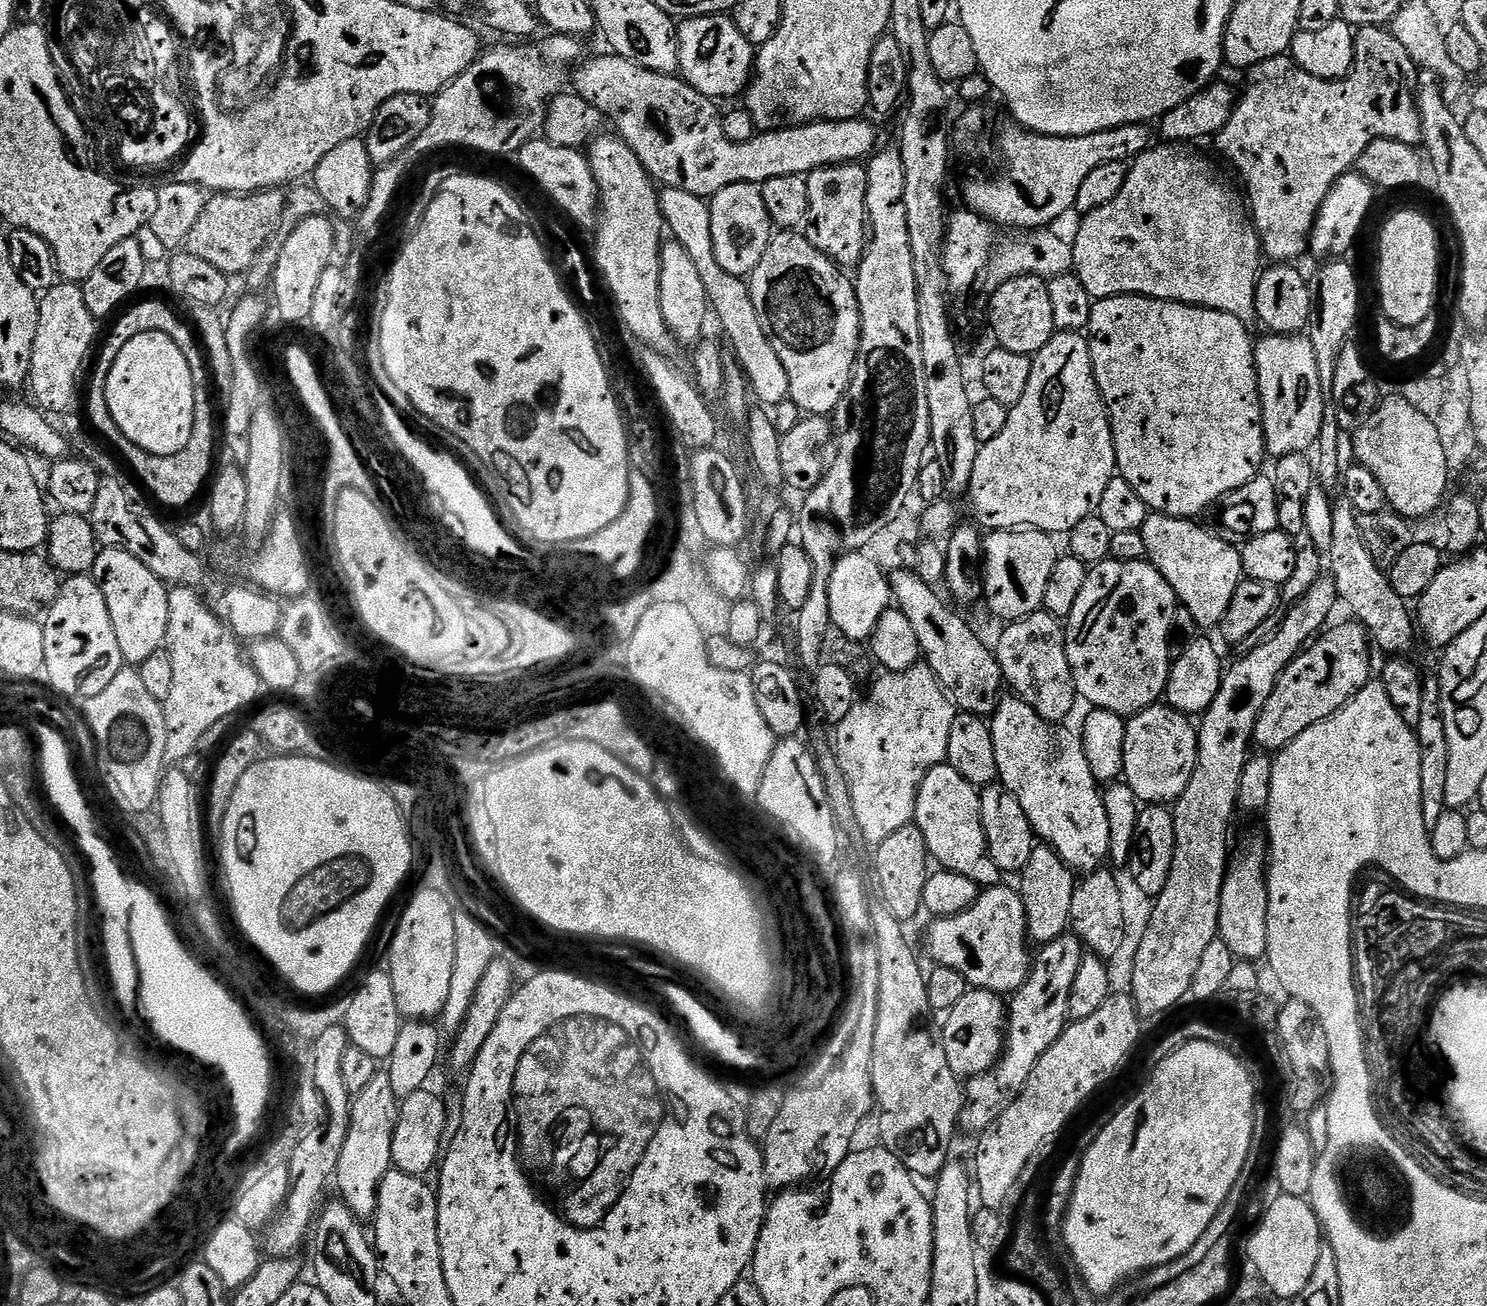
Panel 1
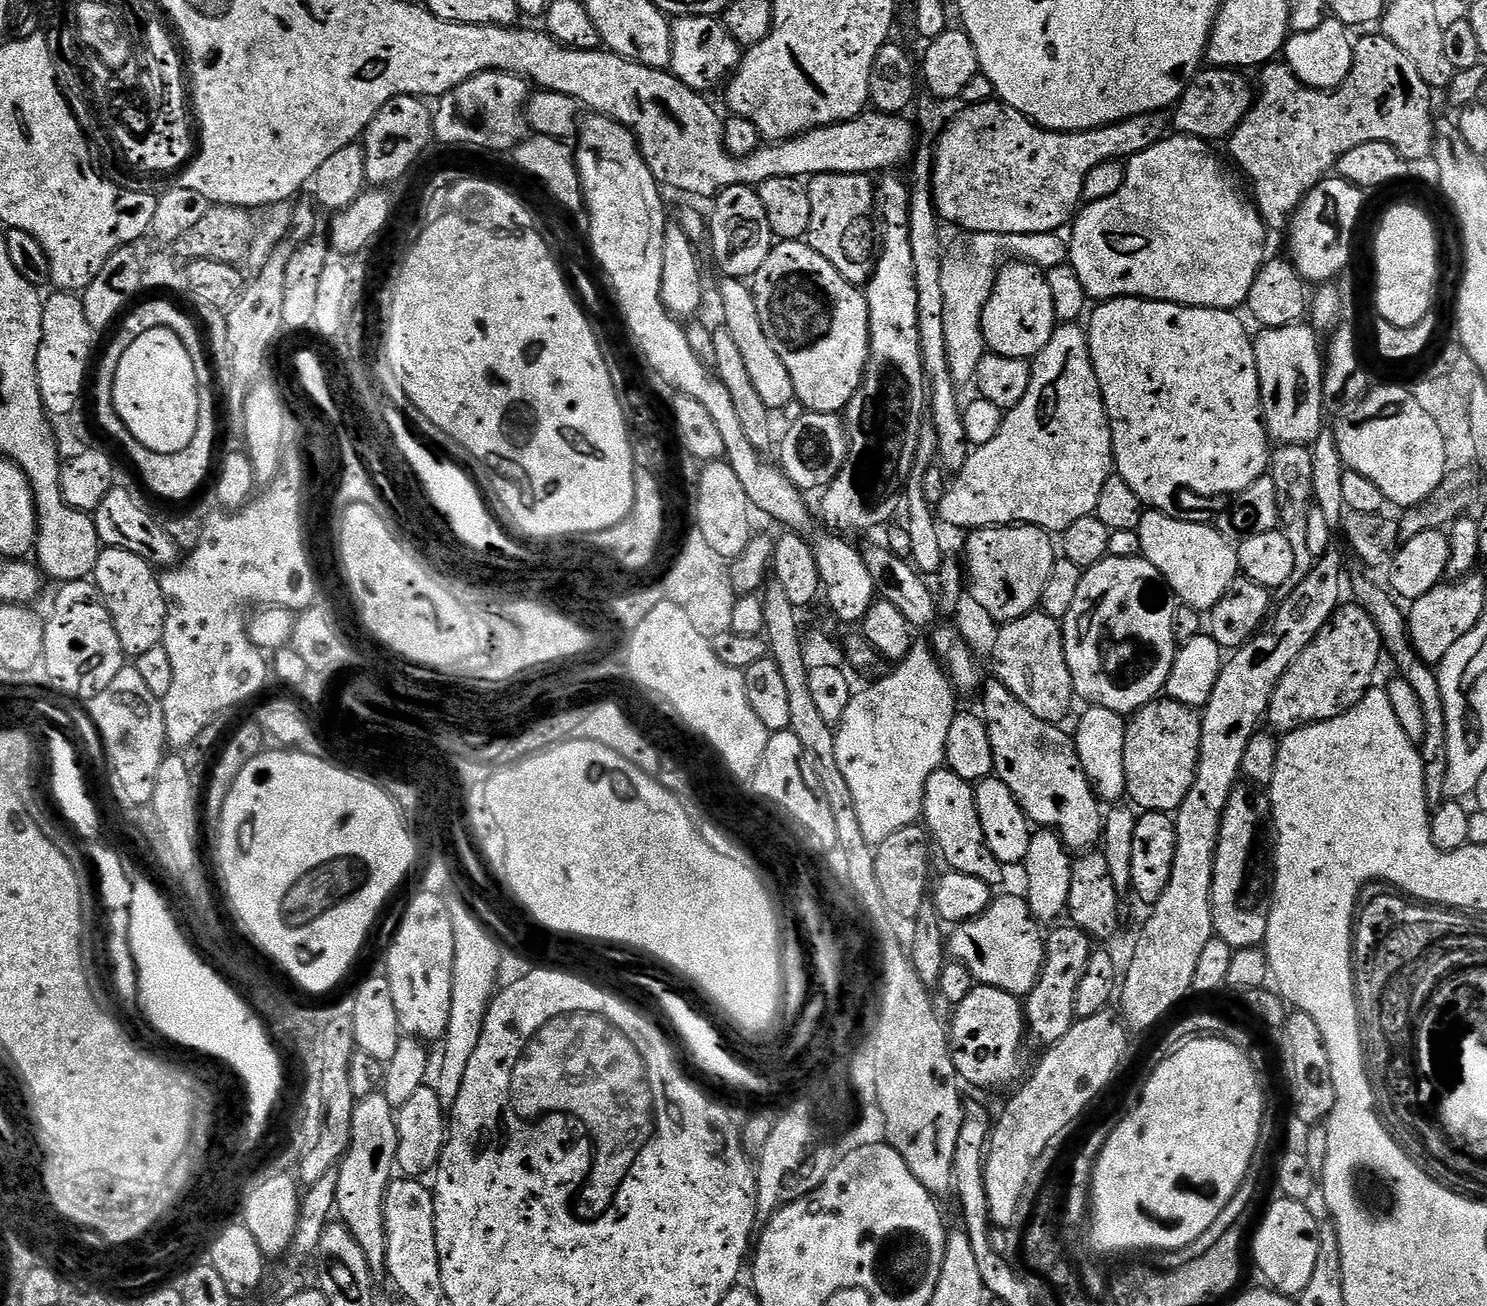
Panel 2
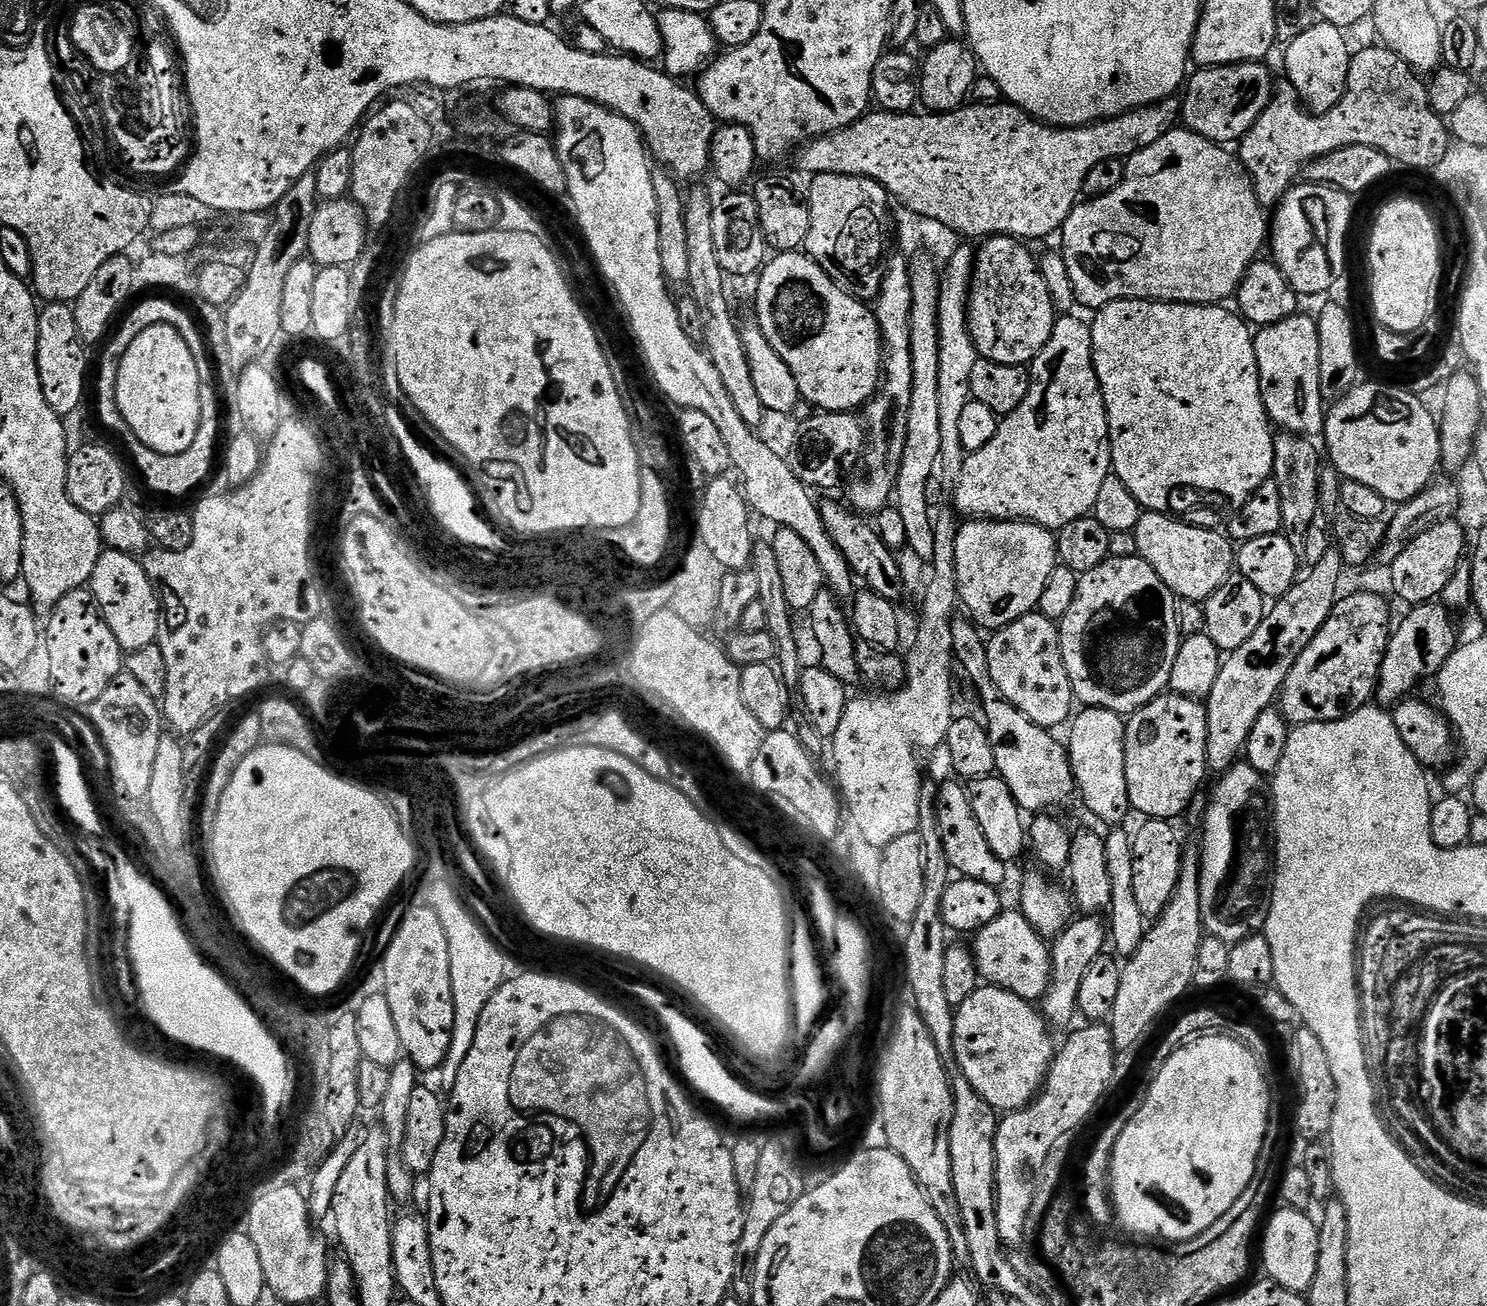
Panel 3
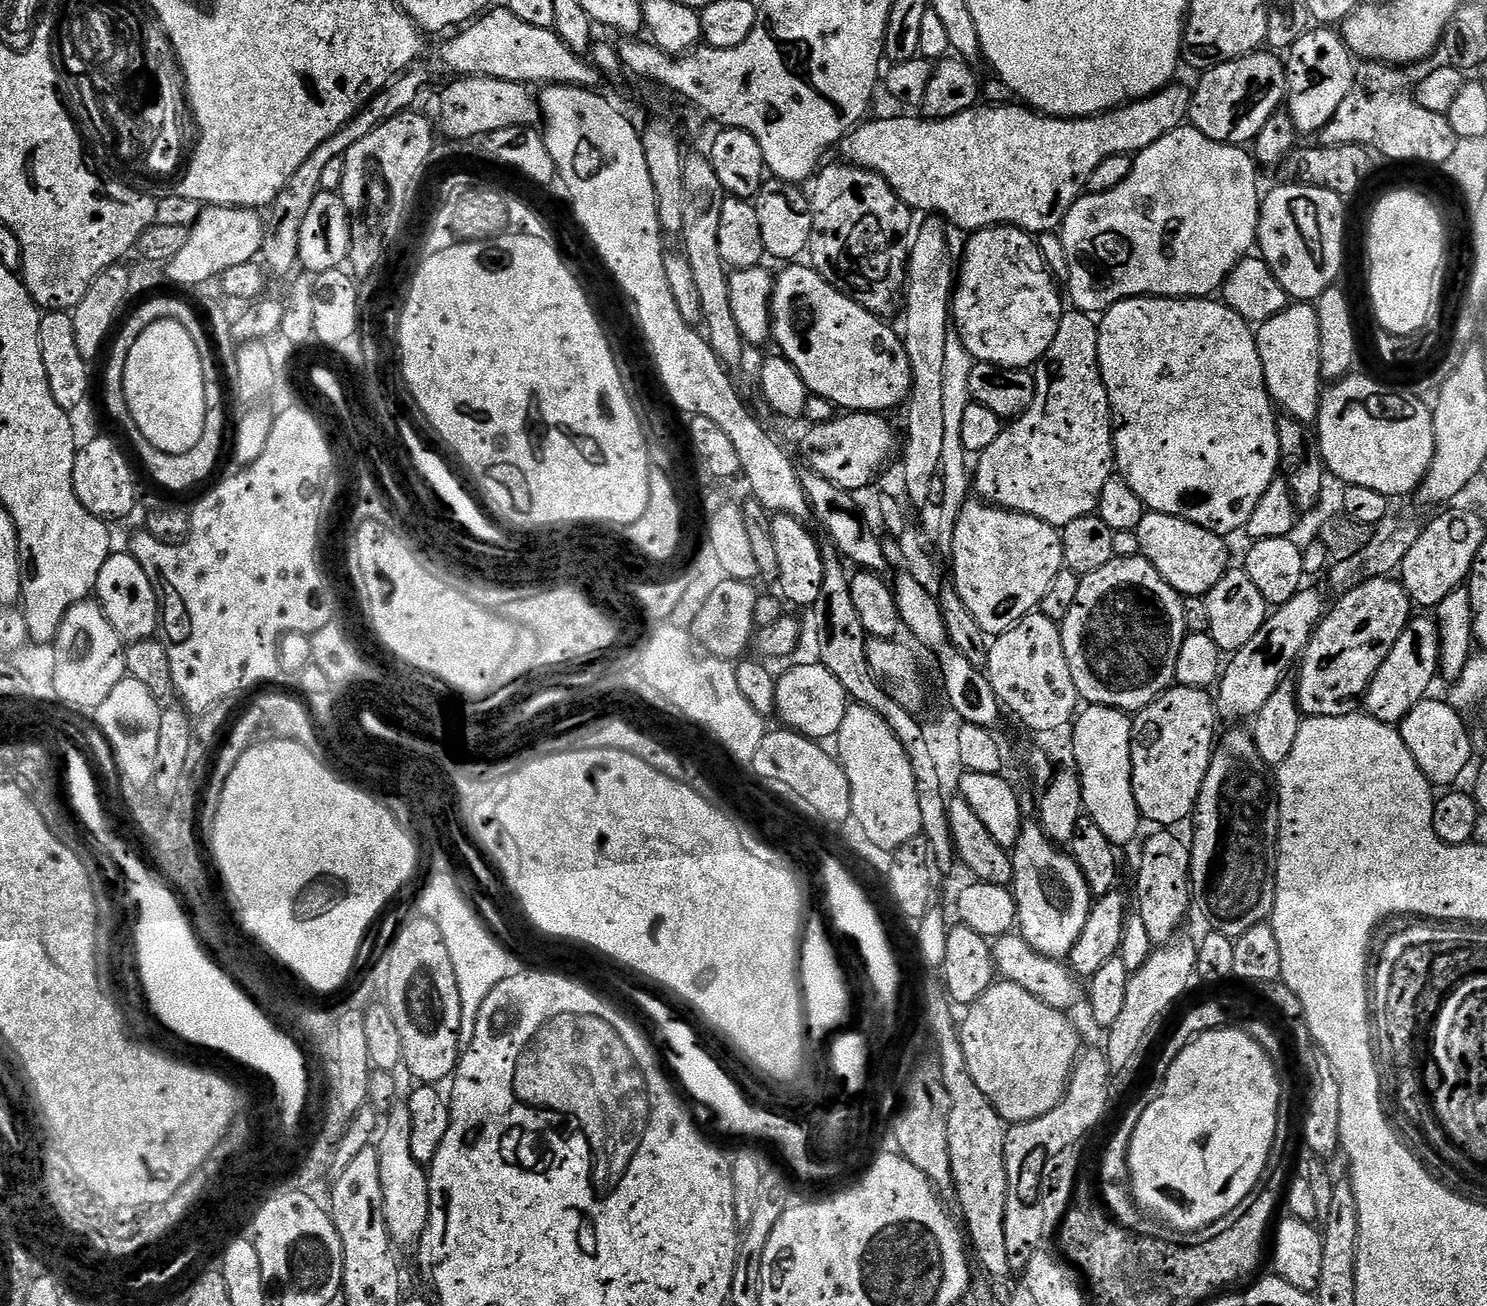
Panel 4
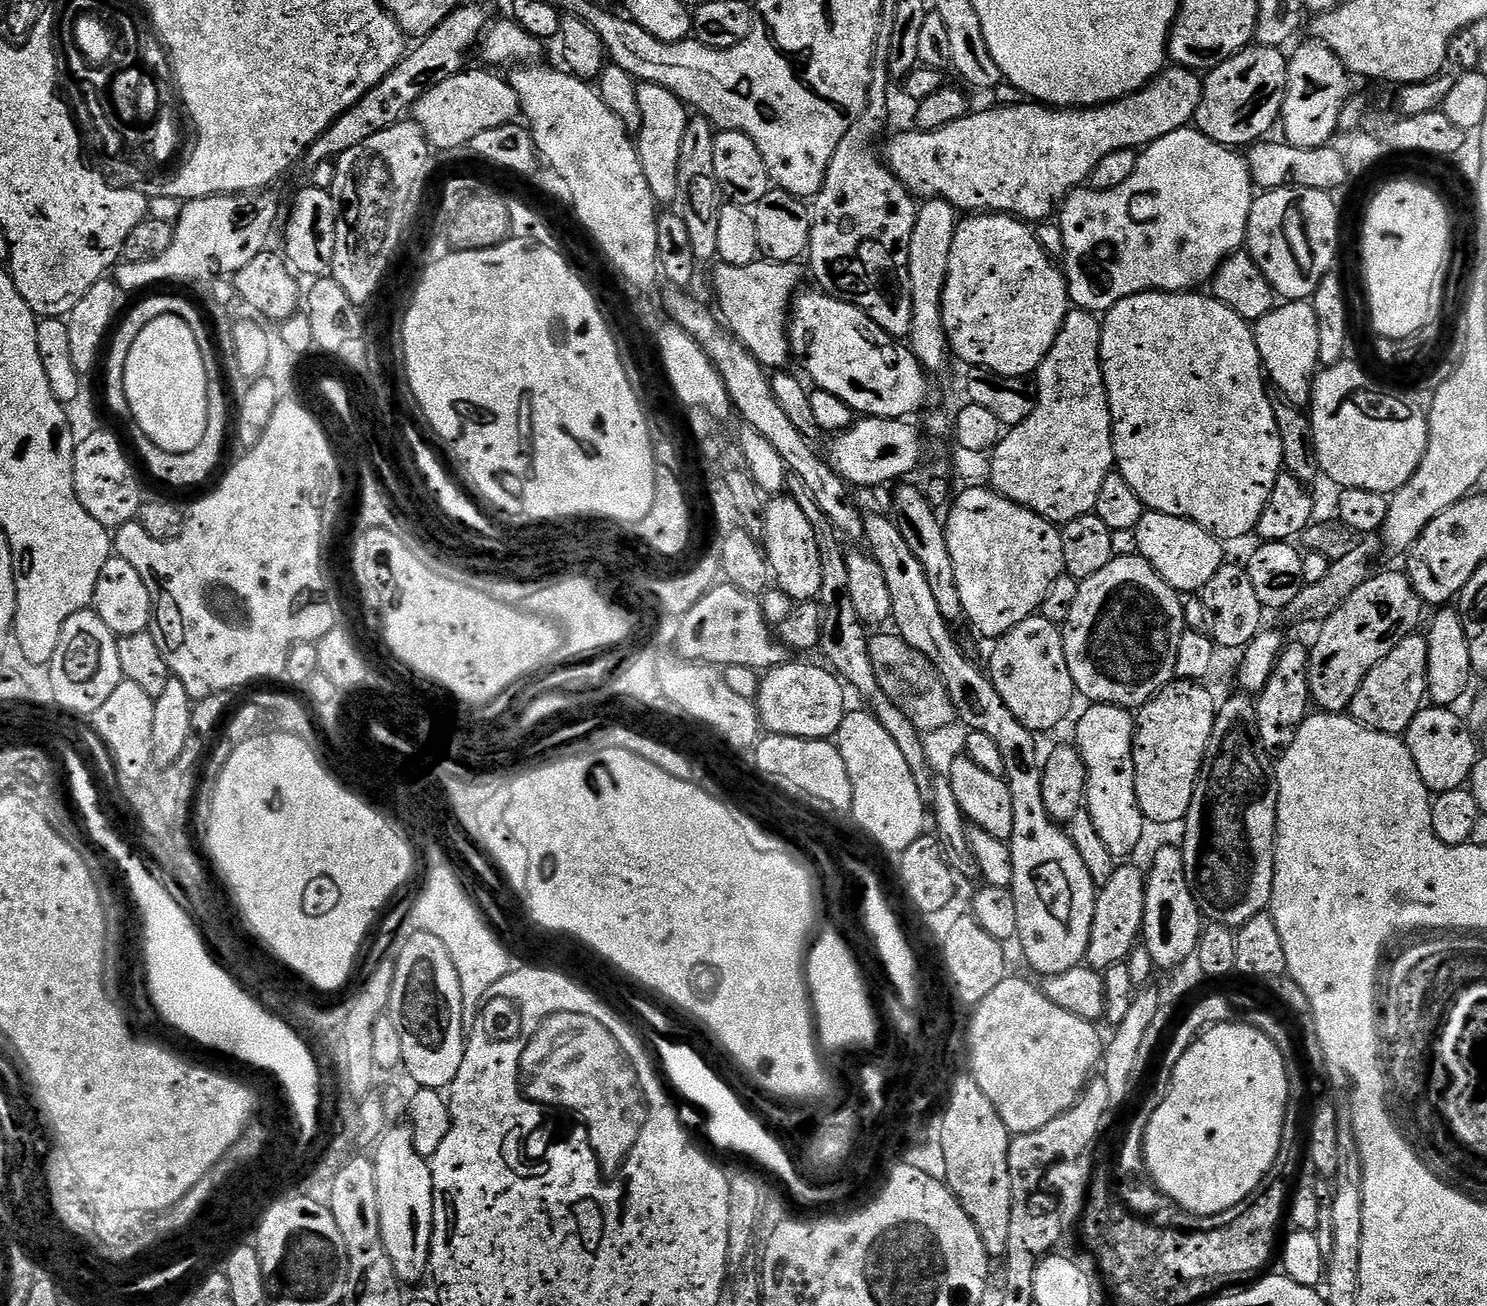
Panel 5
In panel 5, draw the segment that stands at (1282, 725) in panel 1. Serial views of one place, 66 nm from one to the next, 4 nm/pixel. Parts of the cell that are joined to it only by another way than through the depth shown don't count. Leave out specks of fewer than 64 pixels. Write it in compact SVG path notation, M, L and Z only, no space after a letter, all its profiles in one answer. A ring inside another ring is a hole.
M1380 572L1369 576L1366 583L1358 586L1330 618L1319 625L1316 641L1311 641L1310 694L1312 704L1324 714L1344 714L1352 707L1354 694L1366 678L1366 674L1398 642L1413 635L1420 624L1420 595L1414 590L1407 575L1400 572Z

